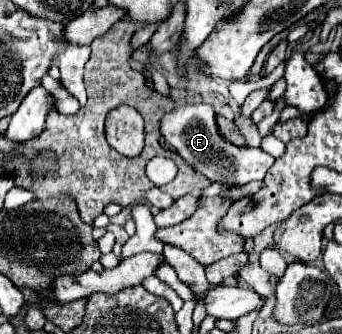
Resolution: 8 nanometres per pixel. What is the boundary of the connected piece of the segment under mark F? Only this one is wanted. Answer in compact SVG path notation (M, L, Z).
M189 104L171 110L163 116L161 134L197 174L203 174L211 182L221 182L225 186L241 186L253 180L263 180L275 162L275 158L265 154L261 148L235 146L225 140L219 132L215 110L209 104Z

